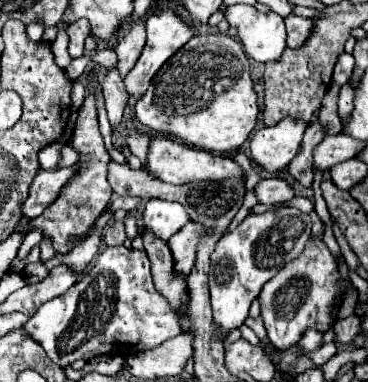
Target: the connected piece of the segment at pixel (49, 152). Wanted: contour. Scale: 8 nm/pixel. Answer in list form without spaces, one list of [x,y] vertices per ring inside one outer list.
[[[52,143],[48,147],[42,147],[38,151],[38,161],[40,161],[40,167],[46,167],[46,169],[54,169],[58,167],[58,161],[60,161],[60,149],[64,147],[64,143]]]

